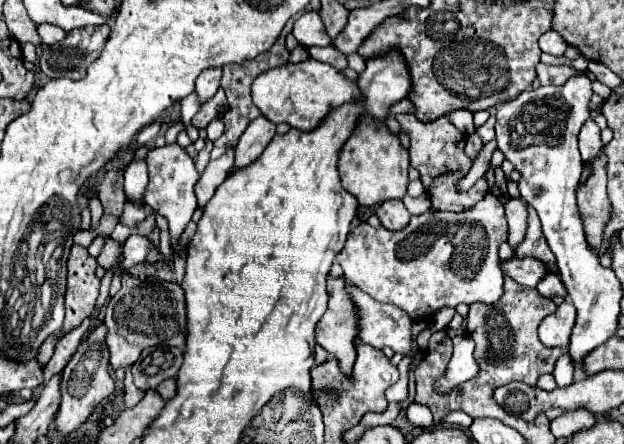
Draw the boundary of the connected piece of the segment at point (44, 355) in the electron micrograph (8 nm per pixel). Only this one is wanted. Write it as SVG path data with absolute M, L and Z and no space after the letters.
M52 334L52 336L50 336L50 338L48 338L48 340L46 340L46 342L40 346L40 352L38 352L38 358L36 358L40 366L48 364L48 360L52 358L52 352L54 352L54 344L56 344L56 342L54 342L54 338L56 338L56 334Z

